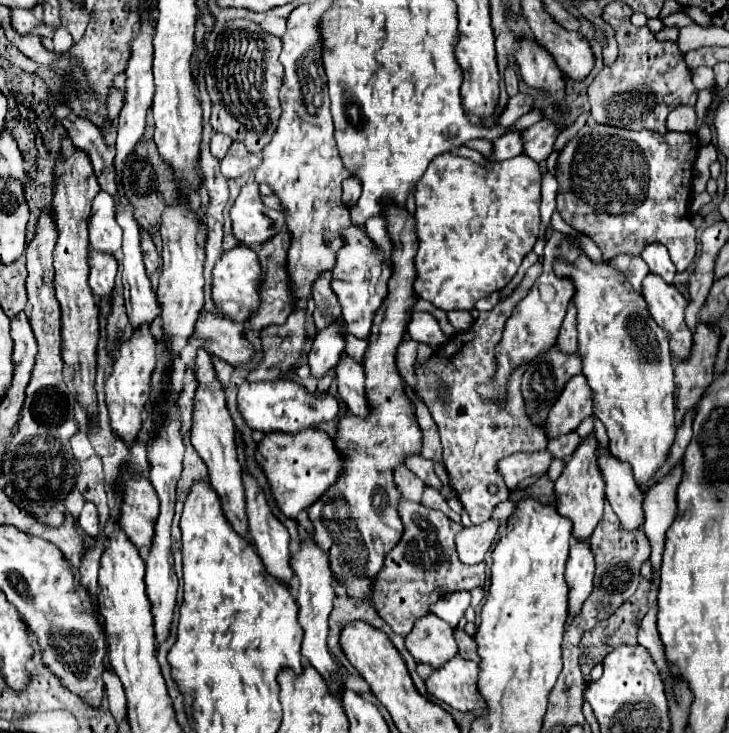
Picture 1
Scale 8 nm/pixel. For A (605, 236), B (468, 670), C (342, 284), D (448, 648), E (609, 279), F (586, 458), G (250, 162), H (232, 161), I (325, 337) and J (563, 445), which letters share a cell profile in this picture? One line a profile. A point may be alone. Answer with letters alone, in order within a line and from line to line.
A
B
C
D
E
F
G H
I
J

